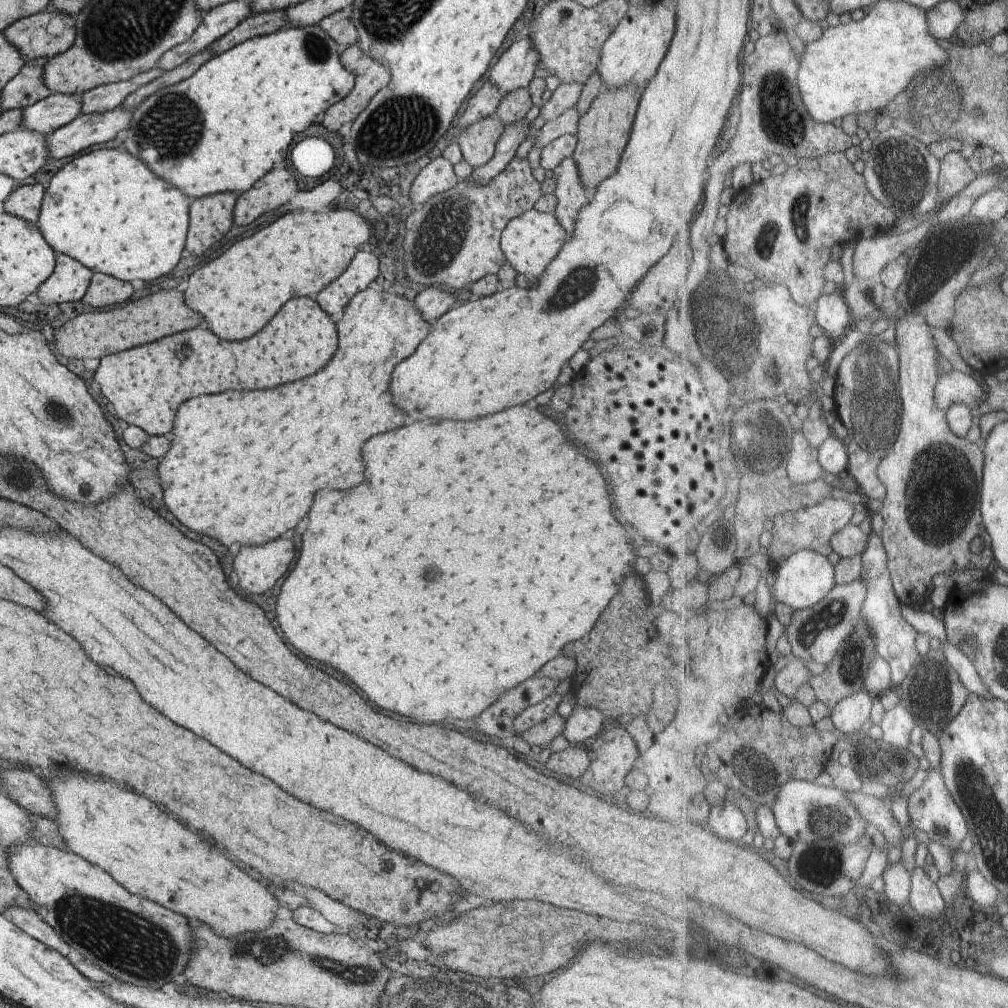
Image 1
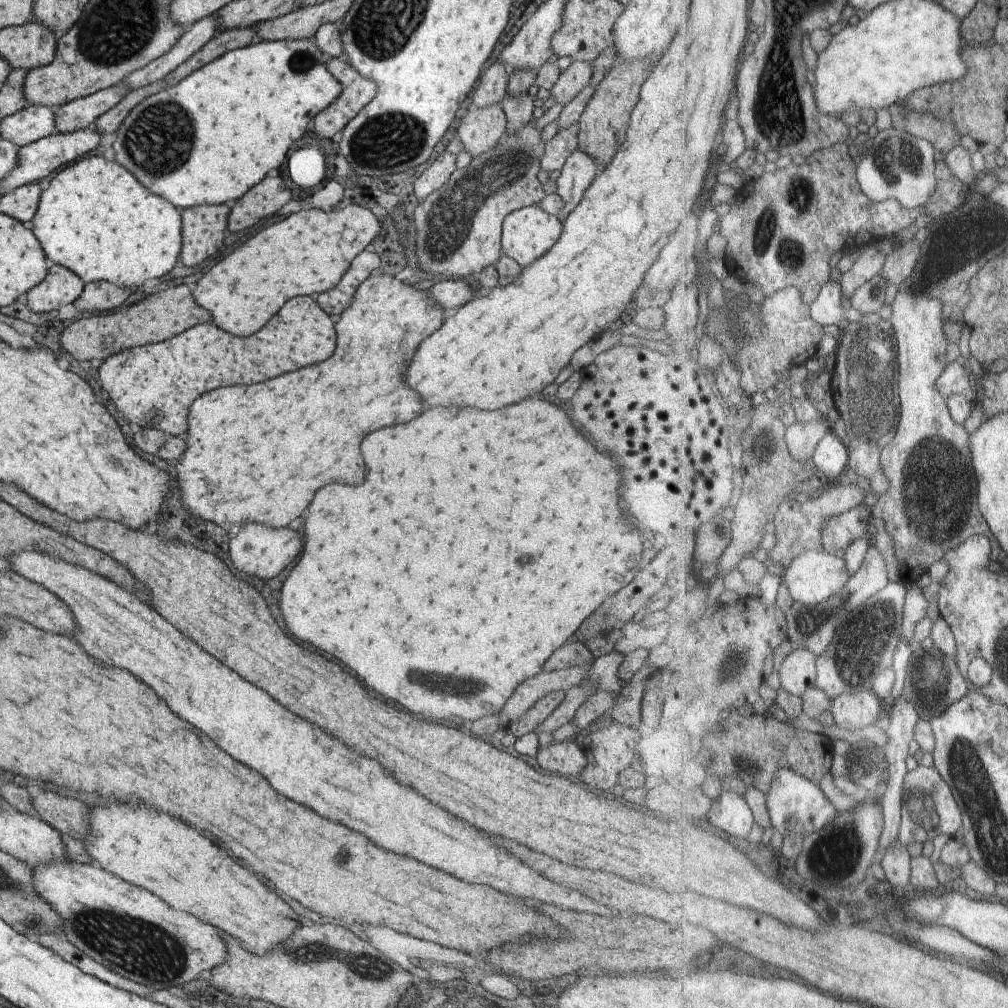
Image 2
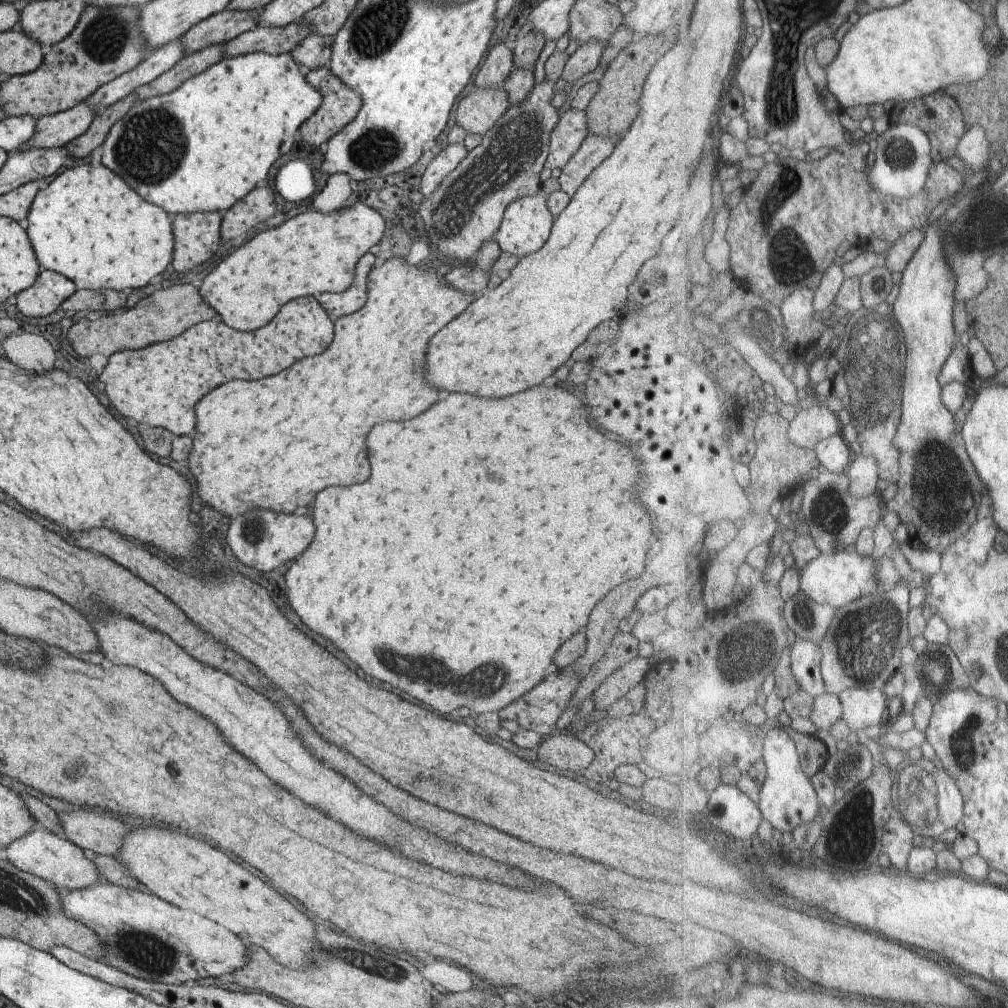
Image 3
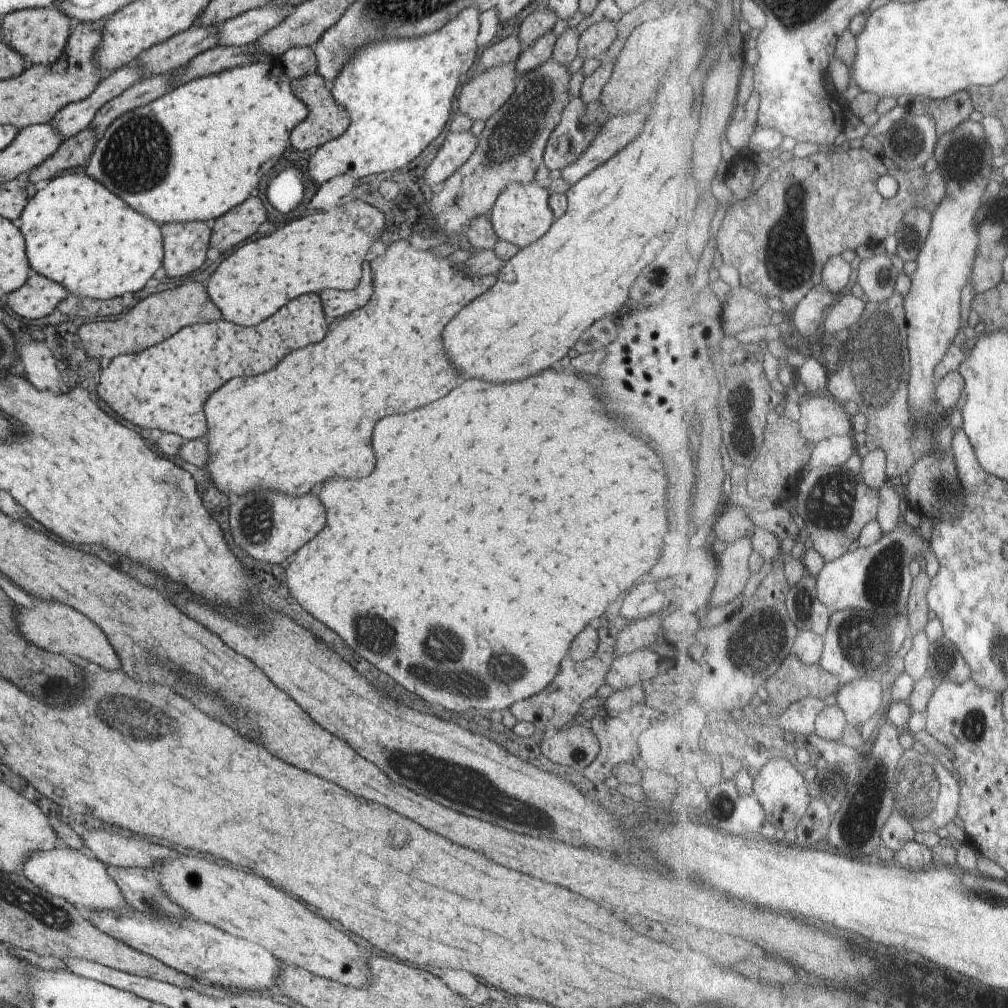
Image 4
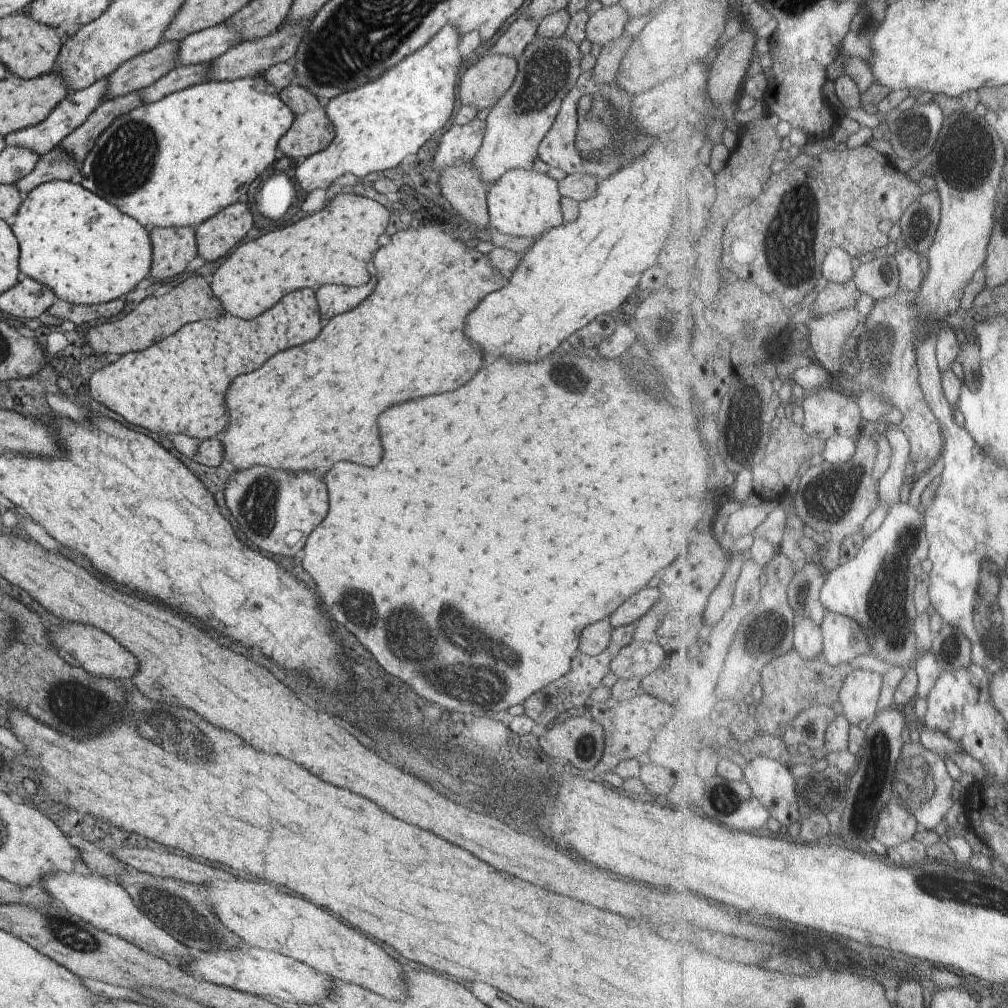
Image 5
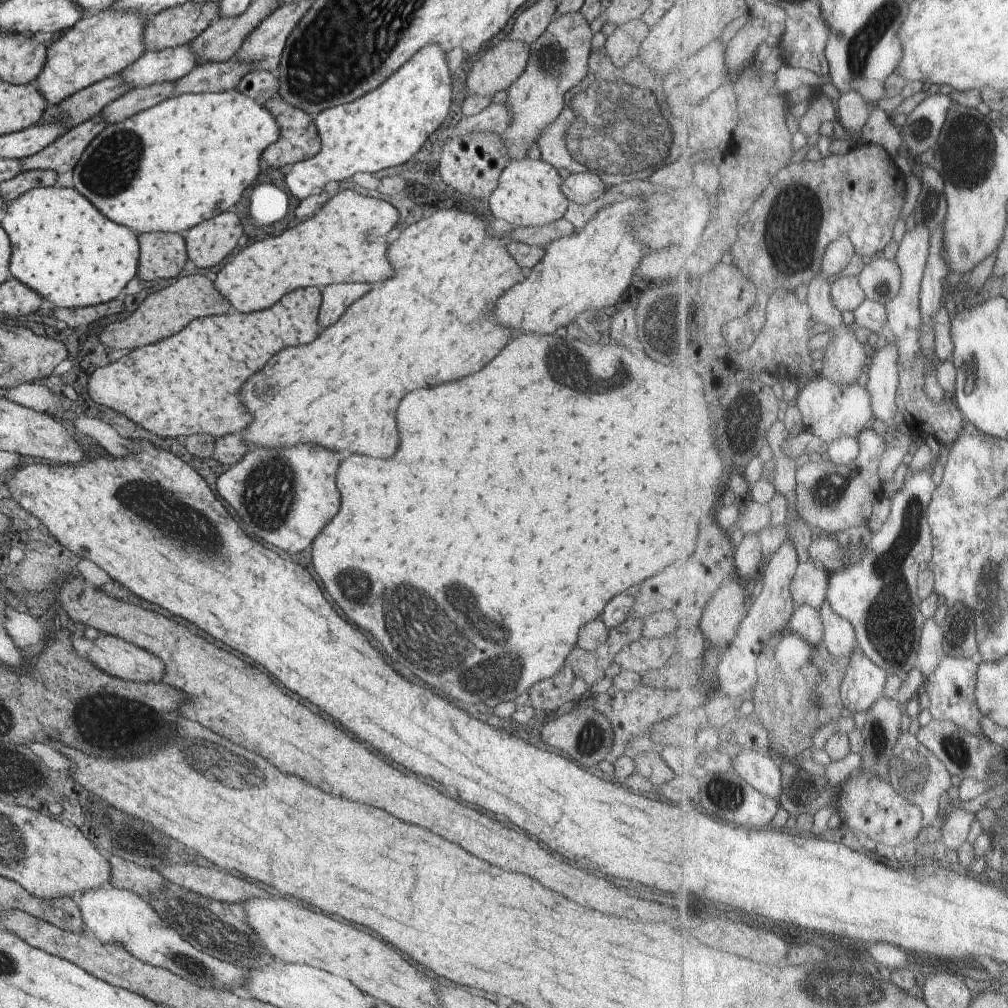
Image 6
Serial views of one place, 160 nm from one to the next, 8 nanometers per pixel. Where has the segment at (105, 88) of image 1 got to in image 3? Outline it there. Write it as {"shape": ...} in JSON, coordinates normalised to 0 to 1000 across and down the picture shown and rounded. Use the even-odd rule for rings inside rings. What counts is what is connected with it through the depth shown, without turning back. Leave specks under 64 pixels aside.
{"shape":[[[79,102],[64,110],[44,114],[36,119],[35,133],[20,149],[58,147],[77,137],[95,116],[94,109]]]}

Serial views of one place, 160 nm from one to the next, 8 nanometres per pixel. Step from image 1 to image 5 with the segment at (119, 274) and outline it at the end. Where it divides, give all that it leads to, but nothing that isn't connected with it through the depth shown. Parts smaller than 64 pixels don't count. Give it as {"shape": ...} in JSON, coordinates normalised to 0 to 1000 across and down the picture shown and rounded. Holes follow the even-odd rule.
{"shape":[[[54,179],[41,182],[24,193],[20,203],[15,209],[14,216],[15,219],[11,222],[10,227],[18,240],[19,256],[17,266],[19,267],[19,271],[23,271],[25,274],[28,274],[29,276],[36,278],[39,282],[49,286],[49,288],[53,290],[55,296],[64,299],[65,301],[72,301],[75,305],[95,303],[117,297],[118,294],[122,294],[122,292],[126,292],[126,290],[134,286],[136,280],[138,280],[140,276],[144,276],[146,270],[149,270],[150,243],[147,229],[145,229],[134,217],[124,214],[110,201],[107,201],[99,194],[84,188],[78,182],[72,183],[69,179]]]}

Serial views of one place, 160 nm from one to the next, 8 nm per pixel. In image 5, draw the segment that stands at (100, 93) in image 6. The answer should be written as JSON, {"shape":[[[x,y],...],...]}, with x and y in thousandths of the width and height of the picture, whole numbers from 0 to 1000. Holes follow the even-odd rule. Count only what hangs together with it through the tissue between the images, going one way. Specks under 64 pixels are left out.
{"shape":[[[175,41],[158,42],[149,51],[120,63],[106,75],[102,98],[138,91],[142,86],[153,82],[172,67],[176,45]]]}

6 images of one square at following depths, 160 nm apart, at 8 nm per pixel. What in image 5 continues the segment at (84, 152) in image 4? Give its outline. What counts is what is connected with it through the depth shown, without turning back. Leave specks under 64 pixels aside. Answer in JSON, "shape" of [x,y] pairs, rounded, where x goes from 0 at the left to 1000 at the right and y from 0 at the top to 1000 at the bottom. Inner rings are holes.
{"shape":[[[53,147],[38,156],[33,169],[12,184],[24,194],[41,182],[54,179],[68,180],[76,168],[77,165],[70,156],[63,150]]]}

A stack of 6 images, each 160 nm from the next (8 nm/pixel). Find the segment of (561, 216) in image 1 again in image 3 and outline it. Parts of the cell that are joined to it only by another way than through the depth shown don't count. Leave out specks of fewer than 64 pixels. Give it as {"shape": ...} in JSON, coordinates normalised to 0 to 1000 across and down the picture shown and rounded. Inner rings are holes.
{"shape":[[[583,134],[557,168],[553,177],[554,188],[566,196],[570,188],[578,183],[578,179],[598,161],[598,157],[606,153],[612,139],[612,136],[607,138],[602,135]]]}

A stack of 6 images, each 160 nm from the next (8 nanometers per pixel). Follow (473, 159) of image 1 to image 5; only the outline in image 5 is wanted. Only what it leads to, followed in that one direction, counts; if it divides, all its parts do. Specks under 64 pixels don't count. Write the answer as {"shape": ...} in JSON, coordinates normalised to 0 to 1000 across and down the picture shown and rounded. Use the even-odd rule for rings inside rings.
{"shape":[[[479,54],[455,77],[456,103],[468,103],[474,109],[489,105],[505,89],[511,74],[511,58]]]}

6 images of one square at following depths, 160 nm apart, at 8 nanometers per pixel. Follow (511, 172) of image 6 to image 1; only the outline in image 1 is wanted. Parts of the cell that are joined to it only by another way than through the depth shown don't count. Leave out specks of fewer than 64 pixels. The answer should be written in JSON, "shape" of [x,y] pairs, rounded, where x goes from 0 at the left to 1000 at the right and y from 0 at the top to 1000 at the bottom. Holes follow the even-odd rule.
{"shape":[[[527,206],[503,220],[496,232],[495,246],[499,251],[500,258],[505,260],[513,271],[531,278],[538,273],[539,267],[560,243],[562,233],[550,213],[536,211]]]}

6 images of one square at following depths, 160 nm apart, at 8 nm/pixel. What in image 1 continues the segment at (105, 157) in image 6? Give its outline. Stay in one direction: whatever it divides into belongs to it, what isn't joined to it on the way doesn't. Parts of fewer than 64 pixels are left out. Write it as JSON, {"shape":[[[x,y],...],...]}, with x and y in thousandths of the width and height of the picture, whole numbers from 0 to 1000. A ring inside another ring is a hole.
{"shape":[[[315,24],[309,27],[284,26],[284,28],[279,28],[269,34],[262,34],[238,42],[219,54],[209,56],[184,79],[152,90],[145,98],[142,98],[131,111],[130,121],[125,128],[127,134],[120,146],[134,157],[142,160],[142,163],[156,177],[170,181],[170,185],[174,185],[188,198],[217,190],[229,190],[234,193],[240,191],[249,187],[265,170],[280,164],[283,155],[285,155],[285,149],[289,145],[288,136],[290,133],[301,131],[313,119],[313,115],[316,115],[318,111],[324,109],[324,106],[336,101],[346,93],[351,84],[351,73],[336,62],[337,52],[337,47],[318,30]]]}

